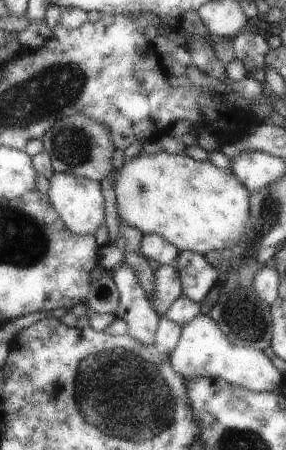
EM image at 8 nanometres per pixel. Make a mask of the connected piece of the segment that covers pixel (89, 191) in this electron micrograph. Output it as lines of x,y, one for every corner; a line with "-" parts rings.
54,172
49,178
47,195
64,226
74,234
94,236
98,227
105,223
105,201
100,182
67,172

